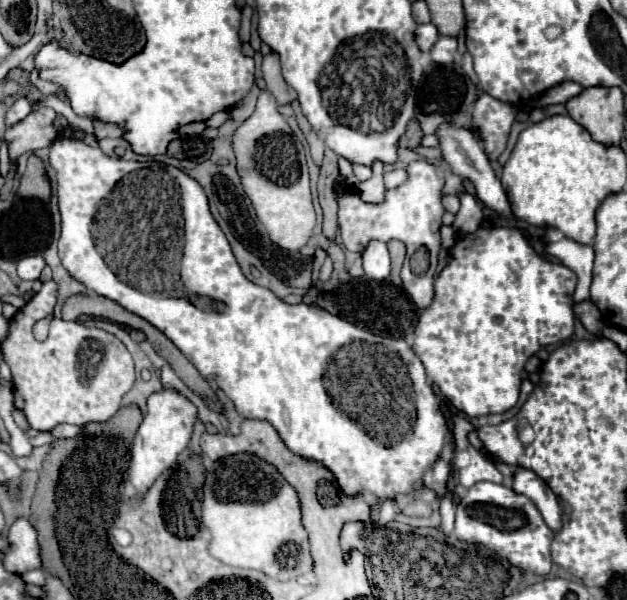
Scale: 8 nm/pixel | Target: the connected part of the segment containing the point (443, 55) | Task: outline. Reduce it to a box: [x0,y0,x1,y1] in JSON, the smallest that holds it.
[429,36,457,64]

